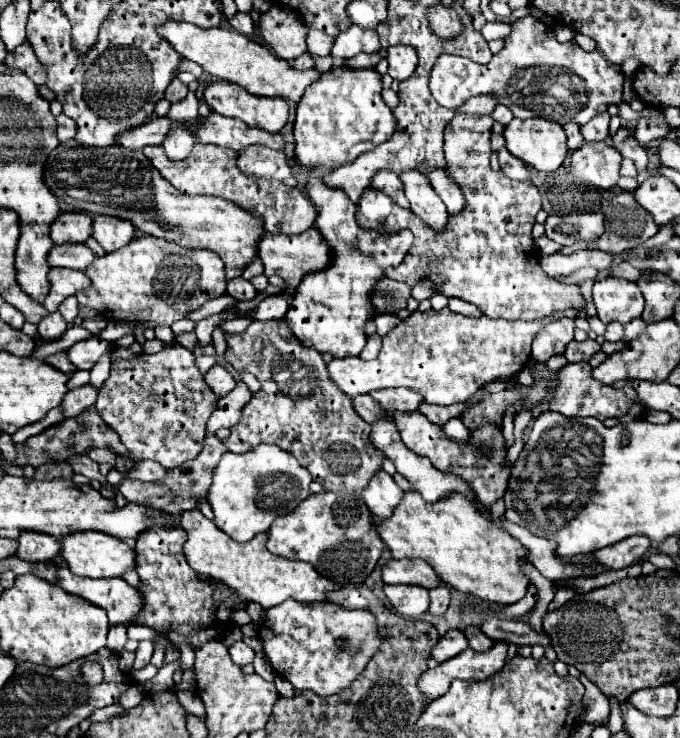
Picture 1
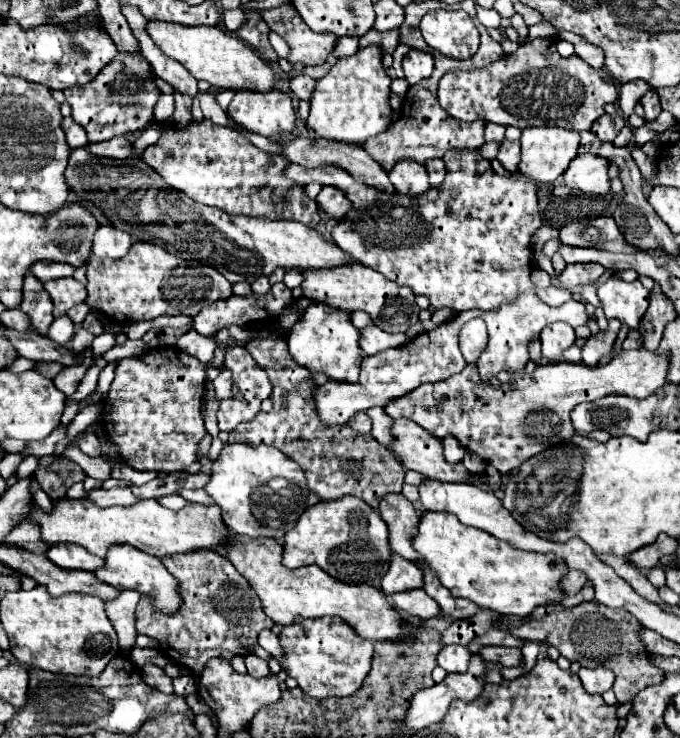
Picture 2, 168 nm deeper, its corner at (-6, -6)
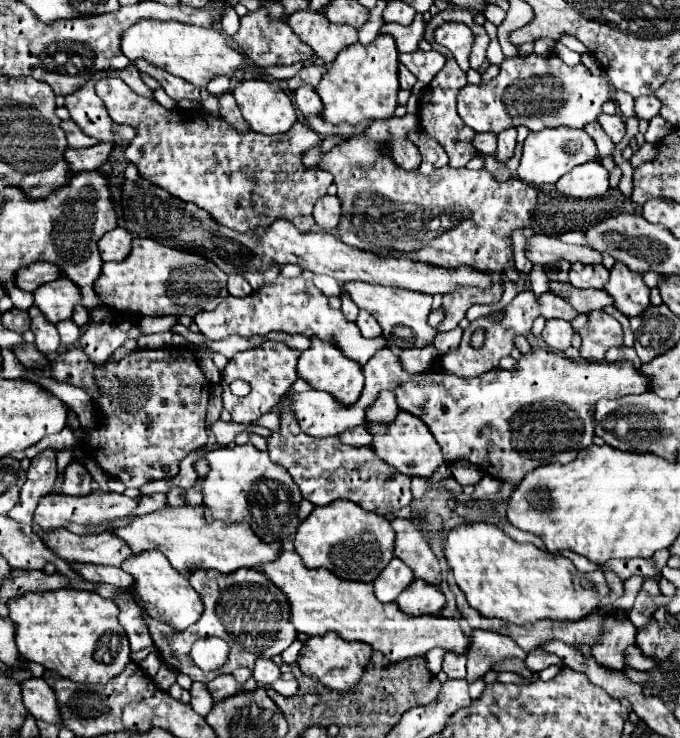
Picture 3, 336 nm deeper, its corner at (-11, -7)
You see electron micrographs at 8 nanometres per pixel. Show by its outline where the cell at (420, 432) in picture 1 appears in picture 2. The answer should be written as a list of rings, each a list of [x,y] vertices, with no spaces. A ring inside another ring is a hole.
[[[395,420],[393,424],[393,436],[395,436],[395,444],[393,444],[393,452],[397,456],[397,460],[409,468],[409,470],[417,470],[419,474],[431,478],[431,480],[439,480],[439,482],[473,482],[473,484],[481,484],[481,476],[469,472],[461,462],[459,464],[449,464],[443,456],[443,444],[441,440],[435,440],[435,436],[431,436],[425,428],[419,428],[419,424],[411,422],[411,420]]]

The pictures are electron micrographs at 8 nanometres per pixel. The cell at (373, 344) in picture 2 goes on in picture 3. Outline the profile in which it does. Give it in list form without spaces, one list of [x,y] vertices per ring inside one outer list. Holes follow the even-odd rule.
[[[364,309],[360,311],[356,323],[358,323],[358,327],[360,327],[364,337],[378,337],[378,335],[382,335],[382,329],[380,329],[378,321],[368,311],[364,311]]]

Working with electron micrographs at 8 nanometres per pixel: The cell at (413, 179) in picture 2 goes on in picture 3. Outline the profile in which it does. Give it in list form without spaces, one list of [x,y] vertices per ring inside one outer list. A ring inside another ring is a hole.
[[[392,137],[388,145],[392,145],[392,159],[396,161],[396,165],[408,171],[420,167],[420,161],[422,161],[420,151],[408,137]]]

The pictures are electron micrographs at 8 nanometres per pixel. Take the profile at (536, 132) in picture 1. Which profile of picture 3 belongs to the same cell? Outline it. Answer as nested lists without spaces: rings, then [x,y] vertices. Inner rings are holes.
[[[544,129],[544,131],[530,131],[524,141],[522,159],[518,165],[518,177],[528,181],[530,185],[548,185],[556,183],[564,173],[574,169],[576,165],[584,165],[588,161],[598,161],[598,149],[594,139],[582,129]]]

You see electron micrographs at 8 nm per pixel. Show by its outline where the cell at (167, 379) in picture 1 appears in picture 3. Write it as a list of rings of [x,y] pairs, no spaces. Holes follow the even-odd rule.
[[[82,347],[62,351],[52,361],[52,379],[82,387],[94,401],[96,427],[86,433],[90,457],[100,469],[124,481],[126,487],[142,487],[148,481],[174,477],[180,461],[196,447],[206,445],[206,411],[210,399],[210,383],[198,367],[198,359],[190,347],[164,347],[164,349],[138,349],[120,361],[106,359],[102,365],[94,363]]]

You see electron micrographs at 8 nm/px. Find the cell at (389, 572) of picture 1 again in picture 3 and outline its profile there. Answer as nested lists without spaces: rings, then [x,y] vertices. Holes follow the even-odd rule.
[[[394,557],[386,565],[386,569],[376,577],[376,581],[372,583],[374,585],[374,595],[382,603],[396,601],[398,593],[402,593],[402,589],[406,589],[412,581],[414,581],[414,573],[400,559]]]

